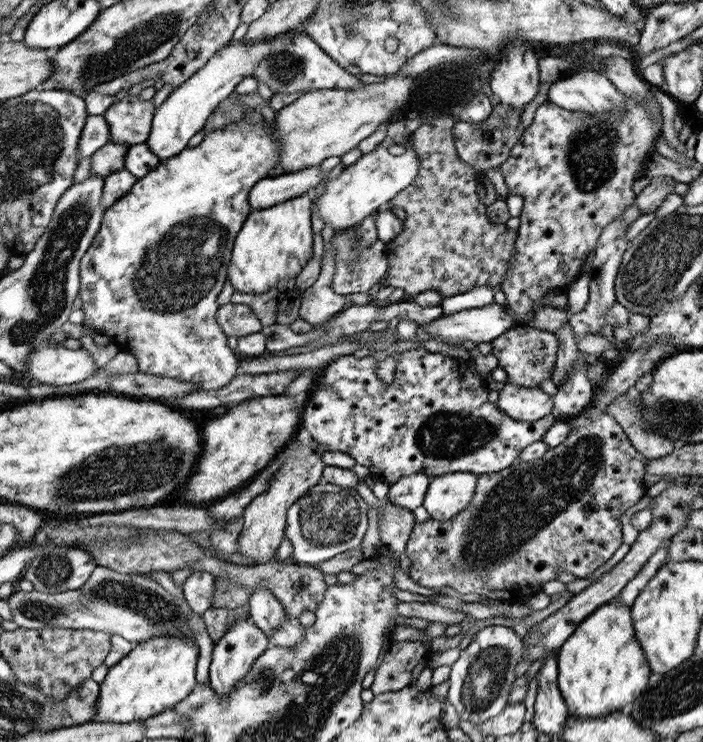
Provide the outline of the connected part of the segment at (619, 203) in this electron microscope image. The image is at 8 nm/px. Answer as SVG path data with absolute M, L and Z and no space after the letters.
M625 95L625 100L626 107L622 111L594 115L567 111L549 101L543 103L536 109L532 123L513 146L508 160L499 166L509 194L522 196L525 200L519 216L519 234L514 244L514 256L510 258L510 270L499 287L506 296L506 307L520 320L525 320L525 324L534 319L536 310L548 305L544 298L546 295L566 293L570 284L584 272L584 260L588 258L588 253L595 250L602 230L635 202L637 195L632 184L634 180L646 176L645 164L655 151L664 118L660 103L656 103L656 115L650 115L650 111L632 97Z

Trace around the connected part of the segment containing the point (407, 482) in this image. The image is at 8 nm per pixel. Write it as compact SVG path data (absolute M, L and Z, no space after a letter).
M417 472L417 474L400 478L395 484L390 485L390 491L385 500L413 511L422 506L431 481L432 477L428 477L425 472Z

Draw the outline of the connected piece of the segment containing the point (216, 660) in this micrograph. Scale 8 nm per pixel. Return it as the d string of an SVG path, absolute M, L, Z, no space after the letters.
M249 616L239 618L226 631L226 634L217 640L212 653L212 660L209 666L209 683L218 695L230 693L236 683L246 677L254 661L270 646L269 638L264 631L256 626Z

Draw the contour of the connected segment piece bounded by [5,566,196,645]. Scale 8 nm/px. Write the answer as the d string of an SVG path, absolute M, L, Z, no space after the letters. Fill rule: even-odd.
M96 566L91 578L78 590L48 594L36 589L24 592L16 588L5 601L12 608L12 621L22 629L96 630L118 634L134 645L160 635L196 638L188 625L194 612L187 601L173 596L144 574L120 574L119 571Z

